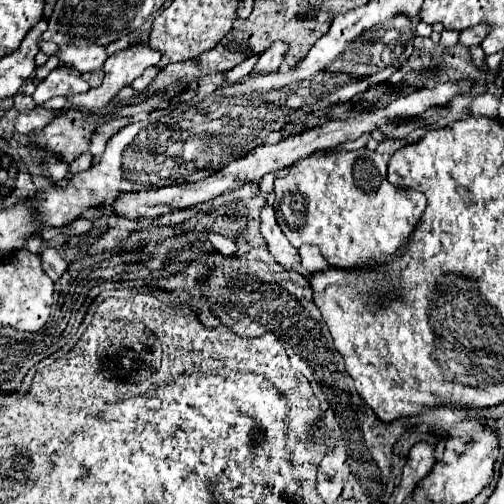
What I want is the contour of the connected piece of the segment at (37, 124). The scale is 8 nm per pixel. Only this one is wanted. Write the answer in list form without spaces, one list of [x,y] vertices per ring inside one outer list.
[[[33,108],[29,110],[27,114],[19,114],[13,124],[15,124],[15,130],[19,134],[31,134],[31,132],[37,132],[41,128],[45,128],[53,118],[55,118],[57,110],[43,110],[43,108]]]

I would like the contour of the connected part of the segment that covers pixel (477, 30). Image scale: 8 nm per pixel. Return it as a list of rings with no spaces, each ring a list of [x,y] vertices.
[[[473,26],[473,28],[463,30],[463,32],[459,34],[459,44],[461,44],[461,46],[467,46],[467,48],[477,46],[479,40],[481,40],[485,34],[487,34],[487,26]]]

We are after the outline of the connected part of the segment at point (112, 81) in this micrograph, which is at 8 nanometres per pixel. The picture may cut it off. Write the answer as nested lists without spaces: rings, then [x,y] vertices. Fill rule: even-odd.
[[[133,42],[129,48],[115,52],[105,60],[107,72],[103,78],[103,84],[99,88],[91,88],[85,94],[75,94],[71,102],[75,106],[87,106],[87,108],[99,108],[103,110],[109,100],[123,88],[129,86],[137,76],[141,76],[149,66],[157,66],[161,60],[161,52],[153,50],[149,42]]]

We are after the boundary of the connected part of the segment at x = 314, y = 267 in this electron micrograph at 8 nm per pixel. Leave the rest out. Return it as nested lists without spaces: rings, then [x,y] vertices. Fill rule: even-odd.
[[[303,246],[301,250],[299,250],[299,254],[301,254],[301,266],[303,266],[303,270],[307,272],[307,274],[317,274],[317,272],[325,272],[325,270],[329,270],[329,264],[325,262],[325,258],[321,258],[321,252],[313,246]]]

